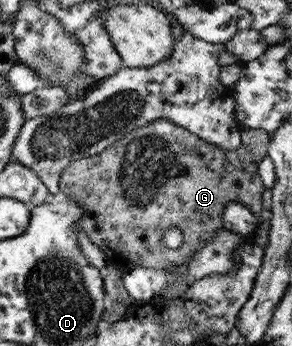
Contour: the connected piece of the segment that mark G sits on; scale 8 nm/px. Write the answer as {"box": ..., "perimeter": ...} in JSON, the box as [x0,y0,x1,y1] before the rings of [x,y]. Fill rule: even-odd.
{"box":[58,119,264,273],"perimeter":[[[166,119],[147,122],[121,135],[98,154],[69,162],[60,170],[58,186],[60,192],[82,208],[81,230],[104,254],[105,262],[122,273],[136,266],[160,270],[170,264],[180,265],[190,259],[194,249],[210,239],[216,229],[222,229],[222,211],[228,202],[238,201],[259,216],[262,211],[260,194],[264,190],[257,165],[252,162],[252,154],[246,146],[240,144],[235,151],[217,154],[208,142]],[[170,227],[182,231],[182,244],[178,248],[166,248],[162,244],[162,233]]]}

